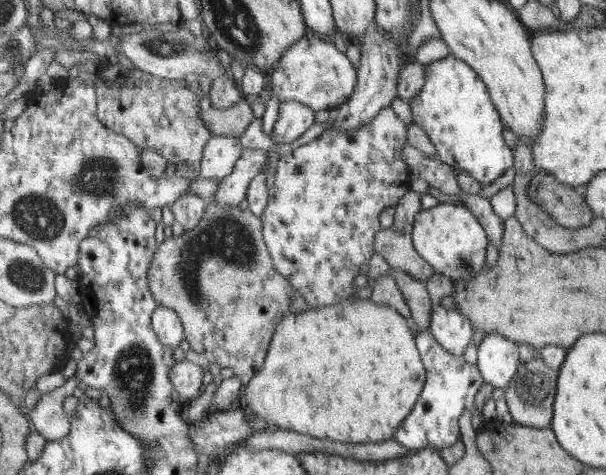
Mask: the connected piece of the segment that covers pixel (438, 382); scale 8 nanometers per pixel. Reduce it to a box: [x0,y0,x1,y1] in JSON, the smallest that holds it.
[394,329,485,450]

